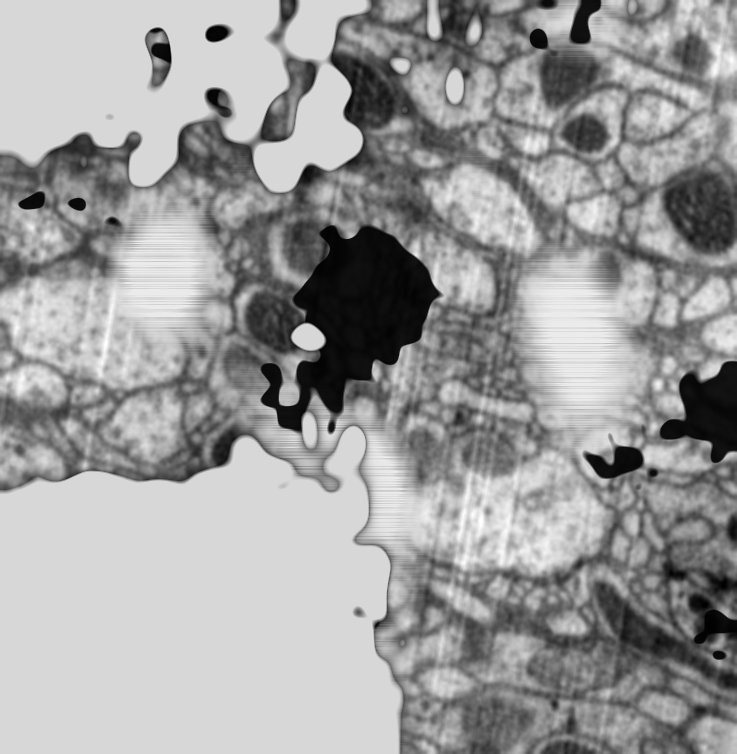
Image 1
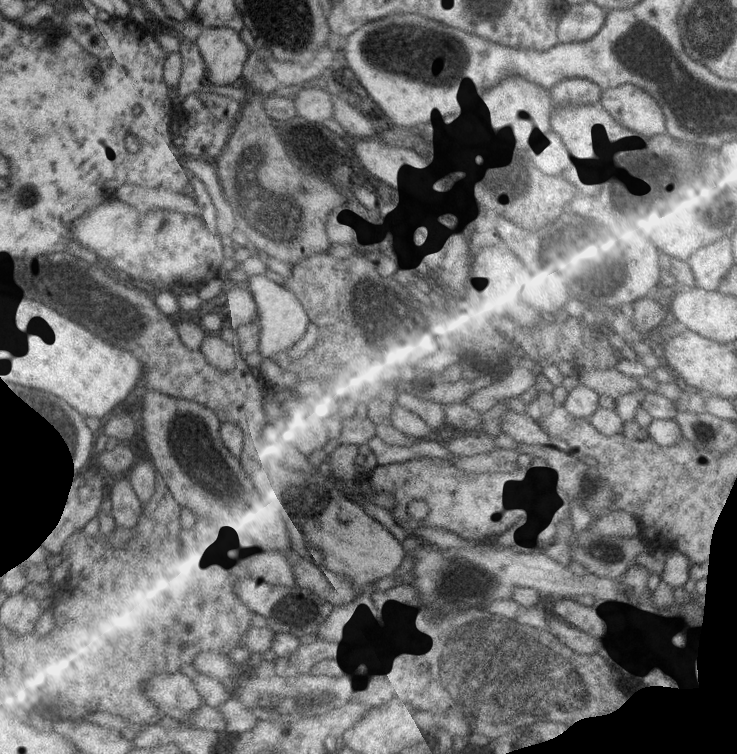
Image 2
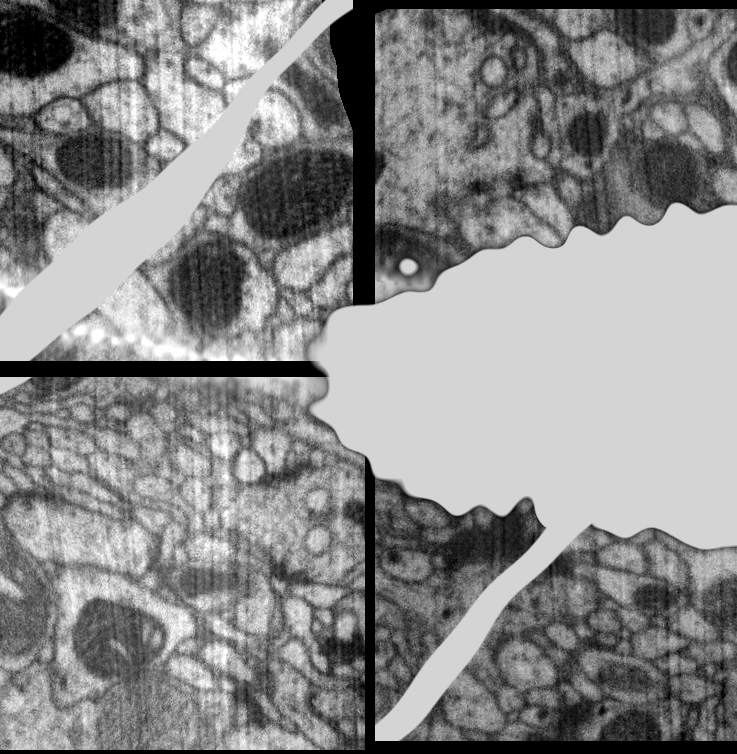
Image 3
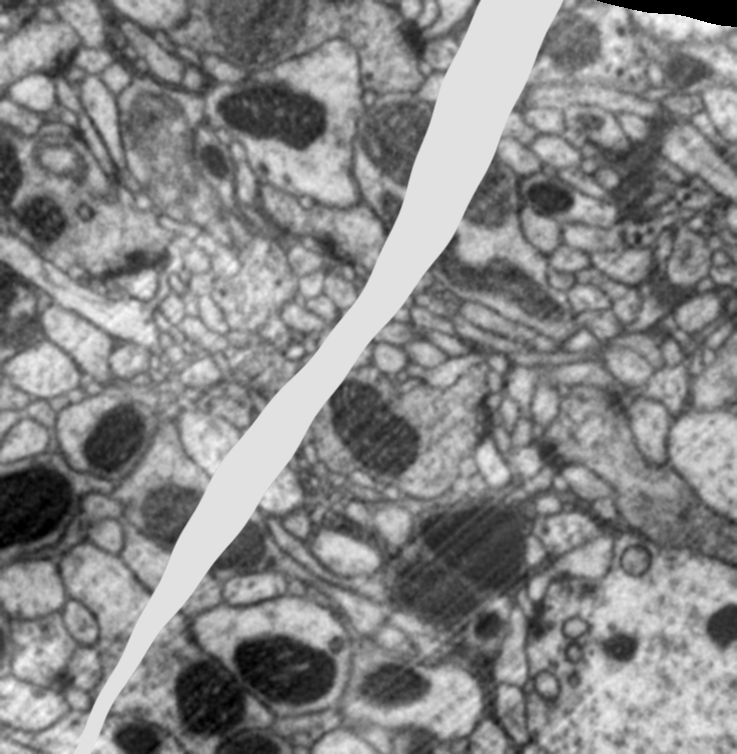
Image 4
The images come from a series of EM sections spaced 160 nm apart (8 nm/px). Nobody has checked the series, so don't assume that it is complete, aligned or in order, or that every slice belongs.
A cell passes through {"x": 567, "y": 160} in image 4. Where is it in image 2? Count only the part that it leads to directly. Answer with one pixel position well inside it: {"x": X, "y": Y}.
{"x": 307, "y": 657}

